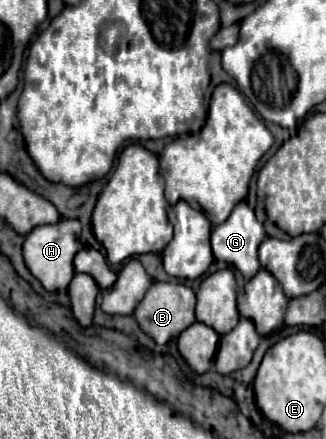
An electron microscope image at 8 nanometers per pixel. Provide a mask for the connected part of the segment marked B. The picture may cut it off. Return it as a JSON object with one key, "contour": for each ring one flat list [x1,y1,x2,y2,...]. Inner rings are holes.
{"contour":[[153,283,145,293,143,301,135,309,135,319,139,327,159,345,165,345,169,339,177,337,185,327,195,321,195,293,181,283]]}

